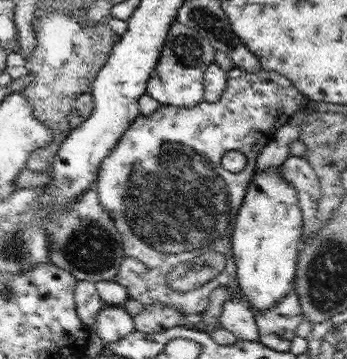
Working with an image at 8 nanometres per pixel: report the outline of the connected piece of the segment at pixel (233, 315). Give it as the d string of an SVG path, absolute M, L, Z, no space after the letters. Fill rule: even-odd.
M233 296L233 299L225 304L220 325L236 335L238 340L258 341L260 339L251 304L237 296Z

